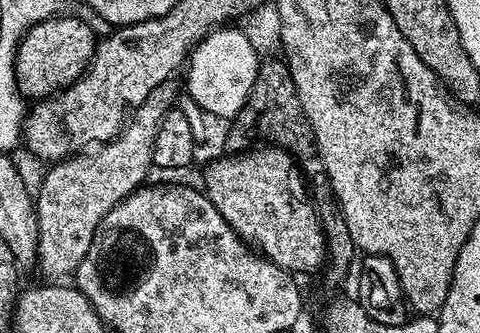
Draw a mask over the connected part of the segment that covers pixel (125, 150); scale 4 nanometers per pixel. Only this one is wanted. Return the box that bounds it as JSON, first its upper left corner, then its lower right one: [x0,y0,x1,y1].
[35,84,175,279]

